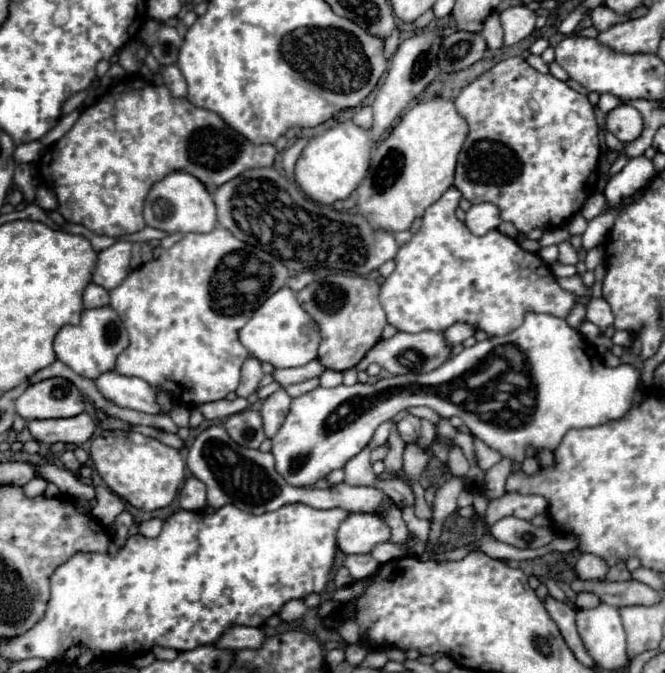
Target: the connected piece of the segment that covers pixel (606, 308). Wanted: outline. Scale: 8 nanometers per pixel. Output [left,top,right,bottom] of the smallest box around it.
[586,297,614,331]

